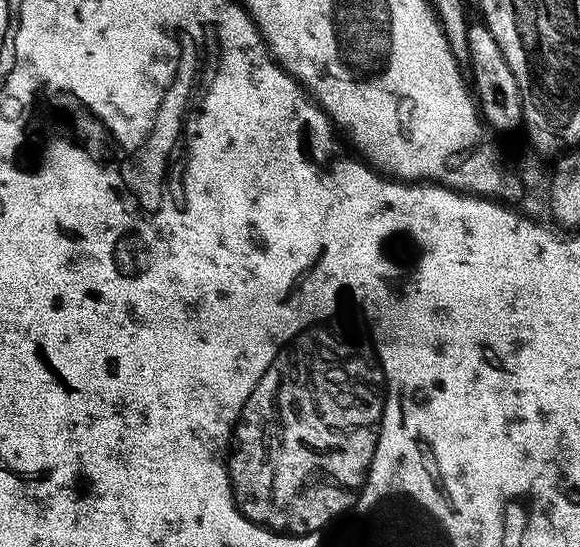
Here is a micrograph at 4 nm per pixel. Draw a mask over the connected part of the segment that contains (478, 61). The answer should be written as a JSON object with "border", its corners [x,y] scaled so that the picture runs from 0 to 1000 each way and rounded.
{"border":[[[833,40],[810,42],[807,51],[809,139],[824,201],[836,227],[852,241],[884,241],[895,238],[903,225],[900,212],[900,177],[888,135],[874,117],[859,75],[847,62],[843,49]]]}

